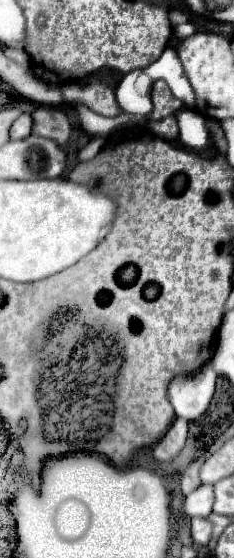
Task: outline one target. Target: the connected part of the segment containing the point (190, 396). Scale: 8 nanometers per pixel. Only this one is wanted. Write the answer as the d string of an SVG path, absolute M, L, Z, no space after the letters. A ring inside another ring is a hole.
M206 363L196 375L176 377L168 387L168 397L176 411L176 417L196 421L212 401L214 381L216 373L212 371L210 363Z

